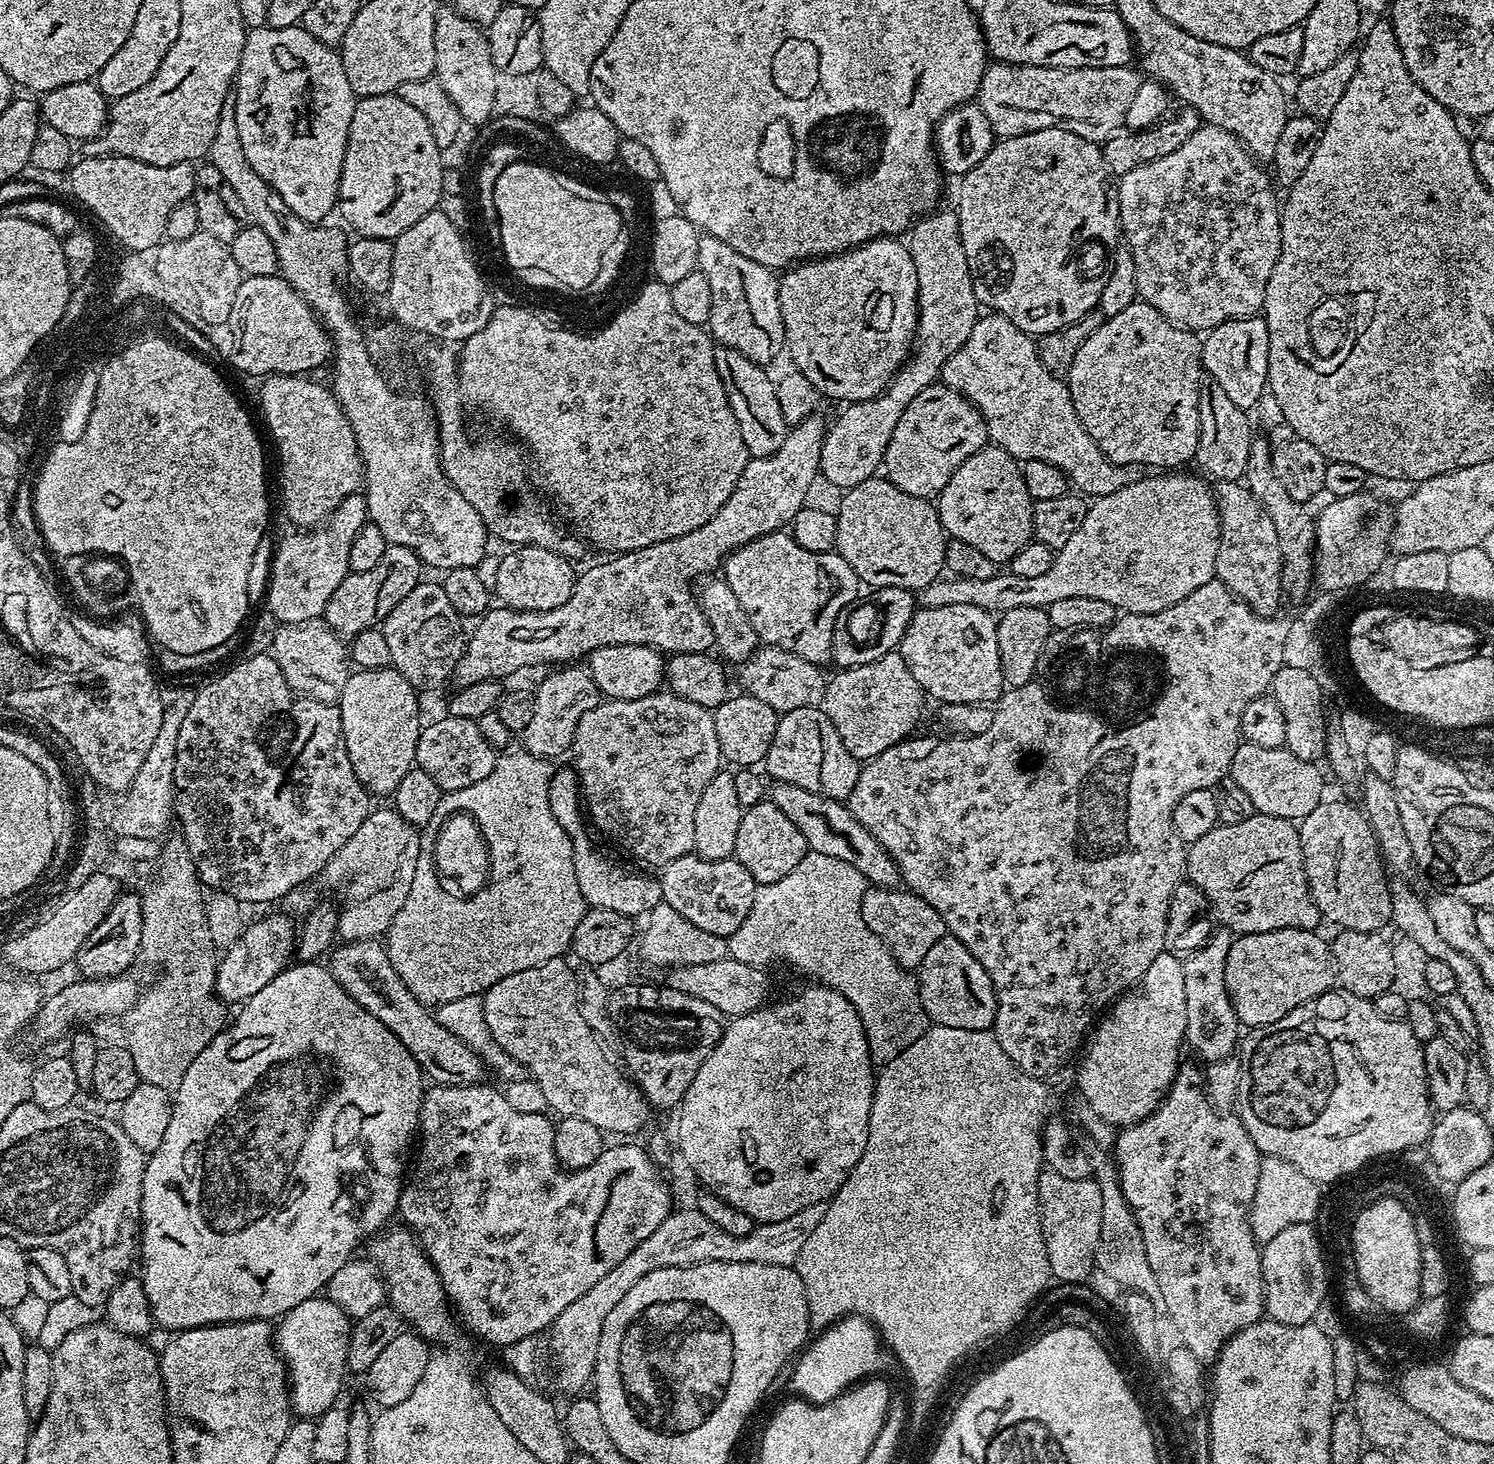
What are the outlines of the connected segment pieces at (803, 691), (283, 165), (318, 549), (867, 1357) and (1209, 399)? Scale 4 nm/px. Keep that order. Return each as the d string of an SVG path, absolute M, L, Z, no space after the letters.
M771 646L757 647L756 653L739 665L740 684L747 695L758 698L758 702L766 702L777 714L790 710L815 708L824 699L826 676L823 676L821 665L806 662L806 658L798 658L798 654L790 654L781 648Z
M261 26L247 33L244 38L244 49L240 65L236 71L234 81L234 107L238 118L238 134L242 138L242 151L246 153L246 159L250 166L254 166L254 174L262 178L278 194L278 198L284 203L288 211L295 214L300 220L305 220L310 226L319 225L328 215L335 213L340 198L340 175L342 174L342 162L346 154L346 142L350 134L350 118L354 118L357 97L350 86L350 78L346 78L346 70L340 61L340 53L333 45L318 42L314 34L310 34L303 26L295 28L270 28Z
M359 492L344 498L322 525L311 530L293 531L294 534L281 540L270 566L270 578L266 592L267 611L273 614L277 623L297 624L302 621L319 619L323 615L331 594L334 594L351 571L349 566L350 546L353 545L358 530L367 523L367 520L368 507L363 493Z
M845 1316L843 1320L837 1320L829 1328L823 1329L817 1336L820 1337L817 1340L815 1337L791 1365L792 1388L796 1391L793 1393L810 1404L832 1403L853 1384L883 1373L880 1371L890 1361L889 1349L882 1343L876 1326L863 1316Z
M1209 379L1200 389L1200 437L1195 463L1200 464L1199 471L1205 477L1213 476L1213 481L1239 481L1246 470L1247 458L1250 456L1250 446L1254 429L1248 421L1249 413L1243 408L1234 406L1222 386Z

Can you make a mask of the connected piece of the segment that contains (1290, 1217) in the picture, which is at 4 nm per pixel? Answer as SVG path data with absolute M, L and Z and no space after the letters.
M1277 1156L1267 1157L1260 1166L1260 1181L1252 1203L1252 1232L1256 1235L1257 1241L1263 1242L1274 1238L1274 1234L1286 1230L1286 1226L1312 1224L1315 1216L1321 1215L1320 1191L1321 1185L1306 1178L1306 1174L1298 1170L1298 1166Z

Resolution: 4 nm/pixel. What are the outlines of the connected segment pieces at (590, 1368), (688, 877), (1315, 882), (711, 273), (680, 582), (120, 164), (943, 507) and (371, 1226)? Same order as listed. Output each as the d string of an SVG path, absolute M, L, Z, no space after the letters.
M827 1203L806 1206L806 1210L798 1210L798 1214L790 1214L790 1218L782 1218L782 1222L756 1224L750 1234L735 1236L726 1234L706 1218L695 1206L688 1206L679 1212L669 1212L666 1222L634 1246L632 1253L627 1256L598 1286L586 1290L582 1298L578 1298L553 1322L552 1352L556 1355L556 1380L568 1392L580 1394L584 1387L591 1385L596 1370L598 1358L598 1338L602 1338L602 1322L606 1322L606 1314L626 1298L632 1286L659 1268L690 1268L706 1262L758 1262L766 1266L786 1266L791 1268L798 1262L802 1254L802 1246L806 1246L806 1238L814 1234L818 1222L826 1218Z
M689 854L664 865L659 877L662 900L678 910L686 921L692 922L709 934L729 937L746 922L750 906L754 906L756 880L734 858L731 860L703 860L701 856Z
M1325 798L1320 801L1318 806L1314 806L1314 810L1310 810L1310 814L1306 814L1303 820L1299 821L1298 827L1300 829L1300 845L1302 846L1302 858L1304 859L1304 873L1306 874L1306 882L1308 883L1308 889L1310 894L1314 898L1314 902L1318 906L1321 917L1325 921L1328 920L1332 924L1340 924L1341 929L1349 928L1350 930L1362 930L1363 932L1380 932L1383 929L1383 924L1386 925L1391 921L1391 894L1392 889L1390 887L1390 880L1384 877L1384 871L1386 871L1386 865L1380 855L1380 847L1376 845L1376 839L1372 833L1372 828L1368 824L1368 817L1364 815L1363 811L1359 807L1356 808L1352 804L1347 804L1344 800L1331 800L1331 798Z
M707 234L698 236L697 269L706 274L706 282L710 282L710 318L706 328L711 339L717 345L738 350L738 354L746 354L750 362L771 365L771 360L776 355L785 351L784 323L782 322L782 310L780 309L780 285L775 271L758 262L754 258L746 258L746 254L738 254L734 246L726 246L722 238L714 238Z
M820 414L808 416L802 422L791 425L788 429L788 437L786 442L782 442L782 446L778 446L778 450L774 450L774 454L769 456L754 456L749 459L746 470L742 470L742 478L738 478L738 486L734 490L734 494L730 494L730 498L726 498L726 506L722 506L722 510L718 510L718 514L714 514L714 518L710 518L710 522L706 522L706 526L698 526L698 530L694 530L690 534L682 534L673 540L666 542L658 542L654 546L646 546L639 548L633 552L622 552L613 555L605 564L596 564L593 568L588 568L585 572L581 571L576 577L576 585L570 594L570 598L562 606L554 606L554 610L546 610L545 612L519 612L513 608L505 608L503 606L489 607L484 613L480 624L473 634L472 640L467 641L464 653L460 659L454 664L454 680L461 688L470 686L474 682L482 682L483 680L500 680L504 676L512 676L515 672L520 672L524 667L532 668L535 664L552 664L548 666L560 666L565 662L576 662L579 658L587 657L588 653L598 650L602 646L618 646L619 644L637 644L638 646L650 646L664 654L675 654L678 652L708 652L715 645L716 639L710 630L710 622L706 622L706 614L701 610L700 604L696 600L694 584L697 578L703 578L709 574L715 573L717 569L723 565L724 559L736 548L741 548L744 544L748 544L751 540L758 539L759 536L765 536L771 532L781 531L791 520L794 514L798 514L800 508L805 507L808 496L808 487L815 482L816 476L821 475L820 455L822 454L822 446L824 445L824 437L826 435L826 420L820 417Z
M84 156L77 159L66 173L66 179L72 183L72 192L81 204L79 207L89 208L112 231L113 238L121 240L126 246L124 248L131 251L156 248L165 239L166 218L170 218L170 210L174 210L174 206L191 197L195 177L196 168L186 162L178 162L174 166L150 166L121 156Z
M985 446L978 450L946 482L938 497L938 511L949 537L970 542L998 566L1007 565L1033 539L1032 495L1026 490L1024 469L1006 450Z
M314 962L309 966L289 966L278 973L270 982L266 982L266 986L262 986L262 990L258 990L258 994L254 994L249 1000L244 1001L242 1007L237 1011L241 1012L237 1014L236 1021L233 1024L231 1021L226 1030L220 1031L206 1046L206 1050L202 1050L202 1054L198 1054L198 1058L194 1058L194 1062L190 1062L190 1070L186 1070L182 1082L174 1090L172 1117L170 1118L170 1126L166 1129L166 1138L162 1138L162 1146L158 1146L158 1150L147 1157L144 1166L142 1202L140 1203L142 1227L138 1232L138 1264L139 1267L140 1264L144 1267L142 1279L146 1298L150 1302L152 1319L159 1327L161 1324L162 1327L169 1328L169 1333L185 1332L187 1328L207 1328L209 1324L234 1324L241 1320L267 1320L272 1322L281 1316L285 1316L287 1312L294 1310L294 1306L306 1302L312 1296L323 1293L328 1287L330 1278L334 1278L334 1274L338 1274L338 1270L342 1270L342 1266L353 1259L355 1252L352 1251L359 1246L360 1239L363 1236L372 1238L383 1233L389 1227L388 1219L397 1215L402 1191L400 1179L403 1176L405 1179L406 1176L406 1168L404 1172L404 1164L400 1161L400 1156L407 1154L408 1147L411 1144L413 1147L414 1137L417 1135L420 1126L420 1107L424 1101L426 1080L421 1073L420 1063L408 1053L406 1046L402 1046L399 1038L386 1026L382 1026L382 1022L378 1022L378 1018L374 1018L374 1014L370 1014L365 1008L358 1006L358 1002L354 1002L354 998L350 998L350 994L346 994L346 990L342 990L339 982L332 977L331 971L325 965L323 968L322 965L323 963Z

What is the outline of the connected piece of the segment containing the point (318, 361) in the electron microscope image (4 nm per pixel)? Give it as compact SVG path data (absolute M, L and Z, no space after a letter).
M244 276L238 286L238 295L234 298L234 310L230 321L235 339L239 347L235 352L227 355L227 363L230 362L240 372L248 376L299 376L312 374L315 368L320 368L329 363L333 355L332 337L327 328L320 322L319 316L312 311L312 307L286 282L283 276Z

